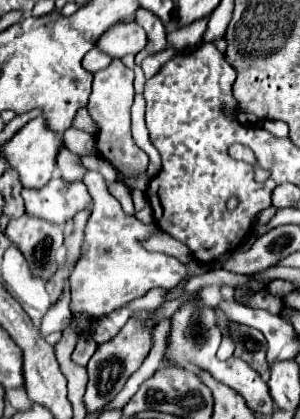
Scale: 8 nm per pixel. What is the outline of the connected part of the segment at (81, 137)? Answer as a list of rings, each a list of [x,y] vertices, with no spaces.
[[[68,129],[64,133],[64,143],[66,147],[78,155],[78,157],[86,157],[86,155],[98,155],[96,151],[96,139],[84,131],[78,131],[78,129]]]

